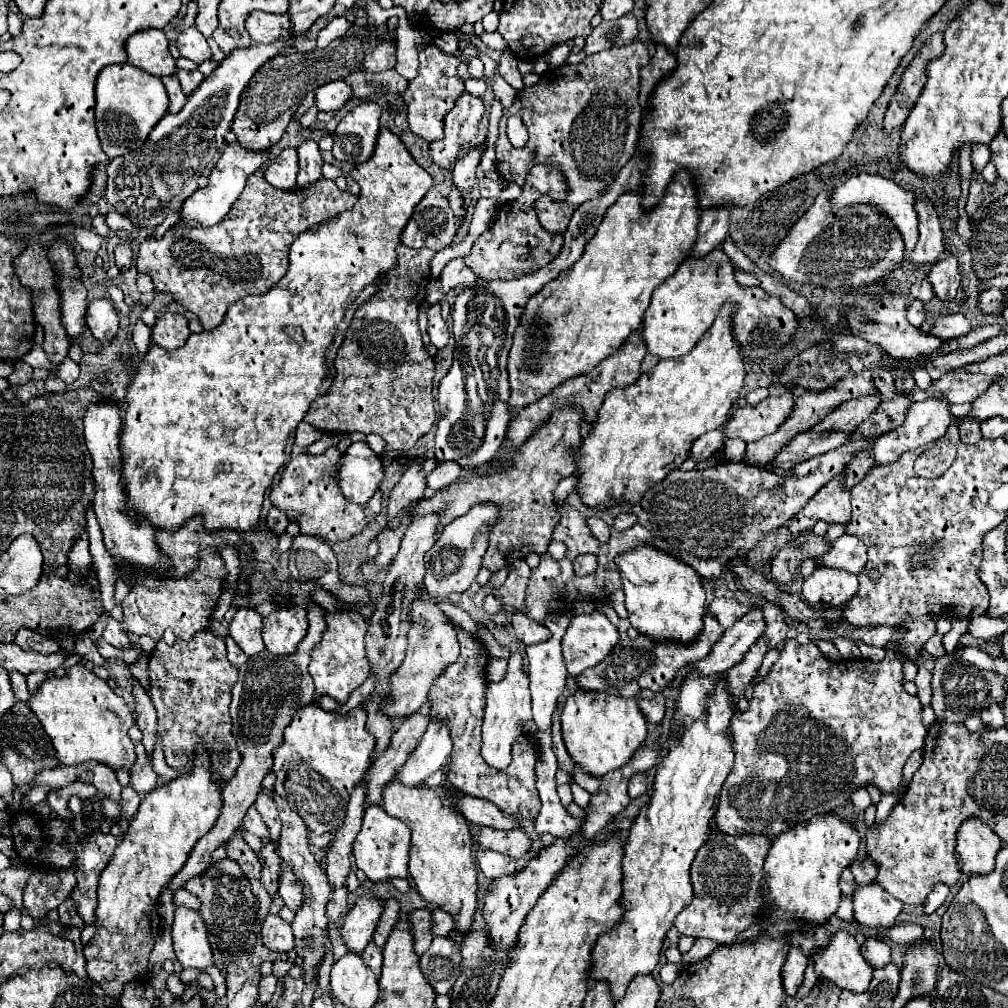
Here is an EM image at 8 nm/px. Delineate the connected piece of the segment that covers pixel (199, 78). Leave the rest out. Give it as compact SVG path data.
M180 69L178 71L178 81L182 85L184 95L190 95L204 81L204 75L200 71L184 71L184 69Z

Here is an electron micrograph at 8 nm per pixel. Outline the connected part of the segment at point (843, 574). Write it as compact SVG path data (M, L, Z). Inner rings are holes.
M820 569L814 571L810 577L804 579L802 595L810 605L830 605L840 607L848 603L858 591L858 579L856 575L848 571L836 571L836 569Z

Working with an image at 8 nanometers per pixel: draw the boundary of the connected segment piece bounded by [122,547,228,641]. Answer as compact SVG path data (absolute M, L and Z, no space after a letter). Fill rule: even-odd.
M206 547L198 553L198 565L188 575L172 579L138 579L122 601L126 629L132 635L148 635L156 641L162 639L162 633L166 629L172 629L182 641L192 639L194 633L208 627L220 591L224 589L226 573L228 569L224 567L220 551L216 547Z

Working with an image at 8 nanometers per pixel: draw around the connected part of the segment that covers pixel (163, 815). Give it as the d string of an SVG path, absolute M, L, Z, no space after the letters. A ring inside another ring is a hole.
M200 747L190 775L180 775L142 797L136 817L112 855L112 863L100 877L94 923L96 935L84 945L82 953L86 957L88 977L114 1001L112 1007L118 1005L126 983L148 979L148 957L158 939L160 925L156 911L160 893L186 863L198 839L214 827L220 815L222 787L212 781L208 763L208 753Z

